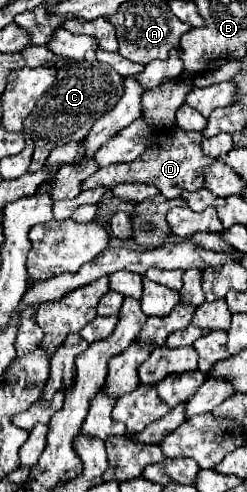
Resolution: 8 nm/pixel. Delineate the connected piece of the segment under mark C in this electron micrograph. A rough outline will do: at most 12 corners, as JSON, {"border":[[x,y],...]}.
{"border":[[62,61],[24,121],[30,171],[114,109],[122,77],[100,61]]}

